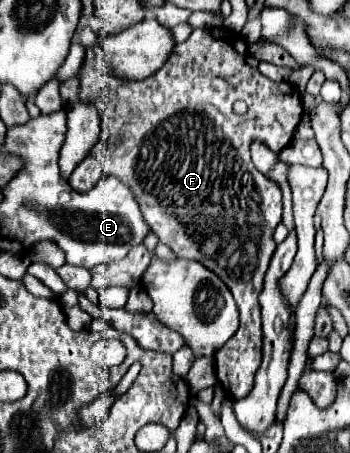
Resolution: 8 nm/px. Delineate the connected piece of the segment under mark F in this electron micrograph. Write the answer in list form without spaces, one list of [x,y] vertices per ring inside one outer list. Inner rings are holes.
[[[198,28],[190,34],[190,38],[182,44],[176,44],[174,46],[174,52],[170,54],[170,60],[166,60],[166,64],[154,72],[152,76],[144,78],[144,80],[122,80],[118,76],[114,76],[108,68],[106,68],[106,60],[104,60],[104,52],[100,46],[90,46],[86,48],[86,60],[78,72],[80,76],[80,100],[90,100],[94,102],[96,108],[100,108],[100,116],[102,116],[102,132],[100,132],[100,140],[96,142],[94,150],[90,152],[90,158],[92,162],[82,162],[78,164],[70,178],[68,178],[68,184],[76,190],[76,192],[86,192],[90,190],[102,176],[116,176],[120,178],[136,196],[136,202],[140,206],[140,212],[146,220],[146,224],[150,226],[150,230],[160,238],[162,244],[170,246],[178,258],[188,258],[188,260],[198,260],[200,264],[204,264],[206,268],[214,270],[222,280],[224,284],[230,288],[236,304],[238,304],[238,310],[240,310],[240,328],[238,332],[216,352],[216,376],[222,384],[222,388],[232,396],[232,398],[244,398],[250,394],[252,386],[254,386],[254,374],[260,366],[260,304],[258,304],[258,296],[264,288],[264,274],[268,270],[268,264],[270,264],[270,258],[274,254],[274,248],[276,248],[276,242],[272,240],[272,234],[274,234],[274,228],[280,224],[282,220],[282,190],[278,186],[278,182],[266,178],[262,172],[258,172],[250,160],[250,144],[252,142],[262,142],[266,144],[273,152],[279,153],[283,150],[284,146],[290,143],[290,138],[294,136],[294,130],[300,122],[300,116],[302,116],[302,102],[300,102],[300,94],[296,92],[294,86],[290,86],[288,82],[274,82],[270,78],[266,78],[258,68],[252,68],[246,64],[246,58],[248,58],[248,44],[244,42],[244,38],[228,28]],[[234,102],[246,102],[248,110],[246,114],[238,116],[234,112]]]

